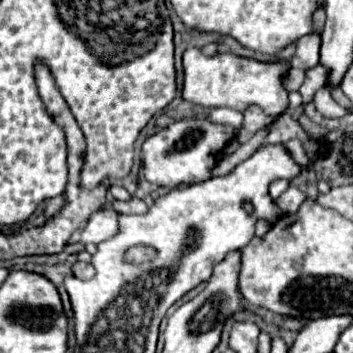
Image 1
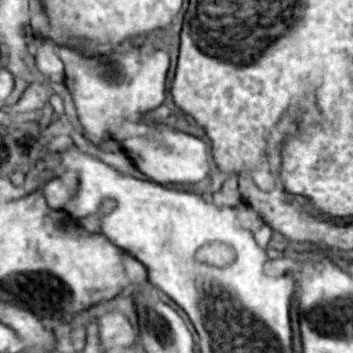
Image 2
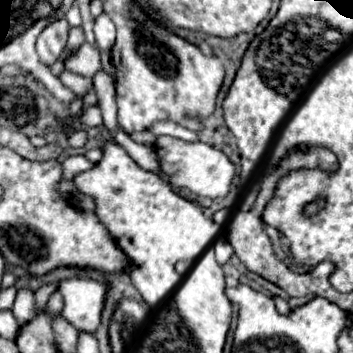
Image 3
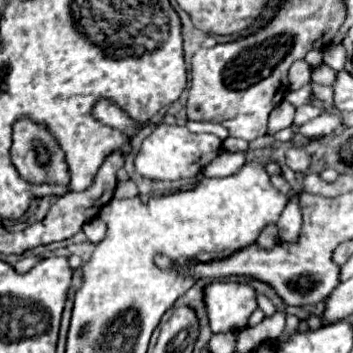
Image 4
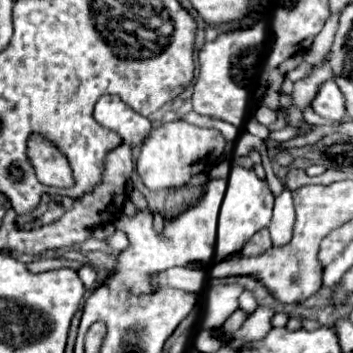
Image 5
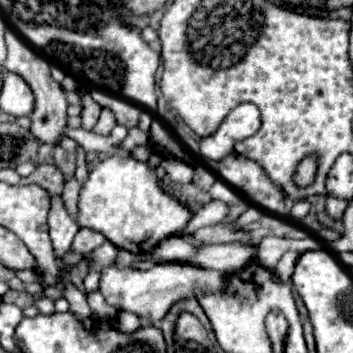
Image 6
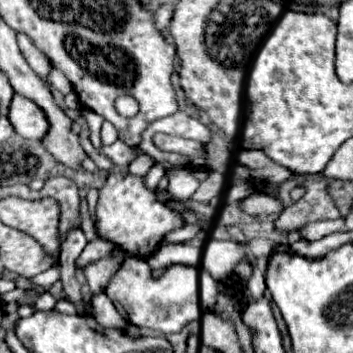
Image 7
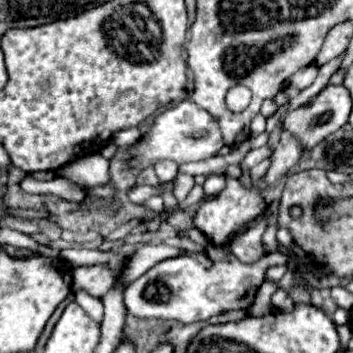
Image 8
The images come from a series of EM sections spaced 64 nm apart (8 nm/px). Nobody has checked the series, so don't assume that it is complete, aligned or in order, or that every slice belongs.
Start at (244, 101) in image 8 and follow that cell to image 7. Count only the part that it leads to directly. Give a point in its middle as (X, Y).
(126, 106)

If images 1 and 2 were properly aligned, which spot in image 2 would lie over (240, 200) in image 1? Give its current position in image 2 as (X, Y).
(116, 199)

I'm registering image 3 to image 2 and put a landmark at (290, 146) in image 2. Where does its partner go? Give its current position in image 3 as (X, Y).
(286, 174)

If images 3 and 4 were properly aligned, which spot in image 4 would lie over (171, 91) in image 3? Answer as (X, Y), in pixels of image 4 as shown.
(226, 96)

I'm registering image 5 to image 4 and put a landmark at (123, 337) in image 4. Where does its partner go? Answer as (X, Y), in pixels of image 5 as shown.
(132, 342)

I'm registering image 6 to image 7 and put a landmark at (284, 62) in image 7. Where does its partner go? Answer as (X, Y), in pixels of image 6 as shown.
(292, 73)

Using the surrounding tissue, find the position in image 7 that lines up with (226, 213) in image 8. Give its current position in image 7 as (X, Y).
(133, 214)

